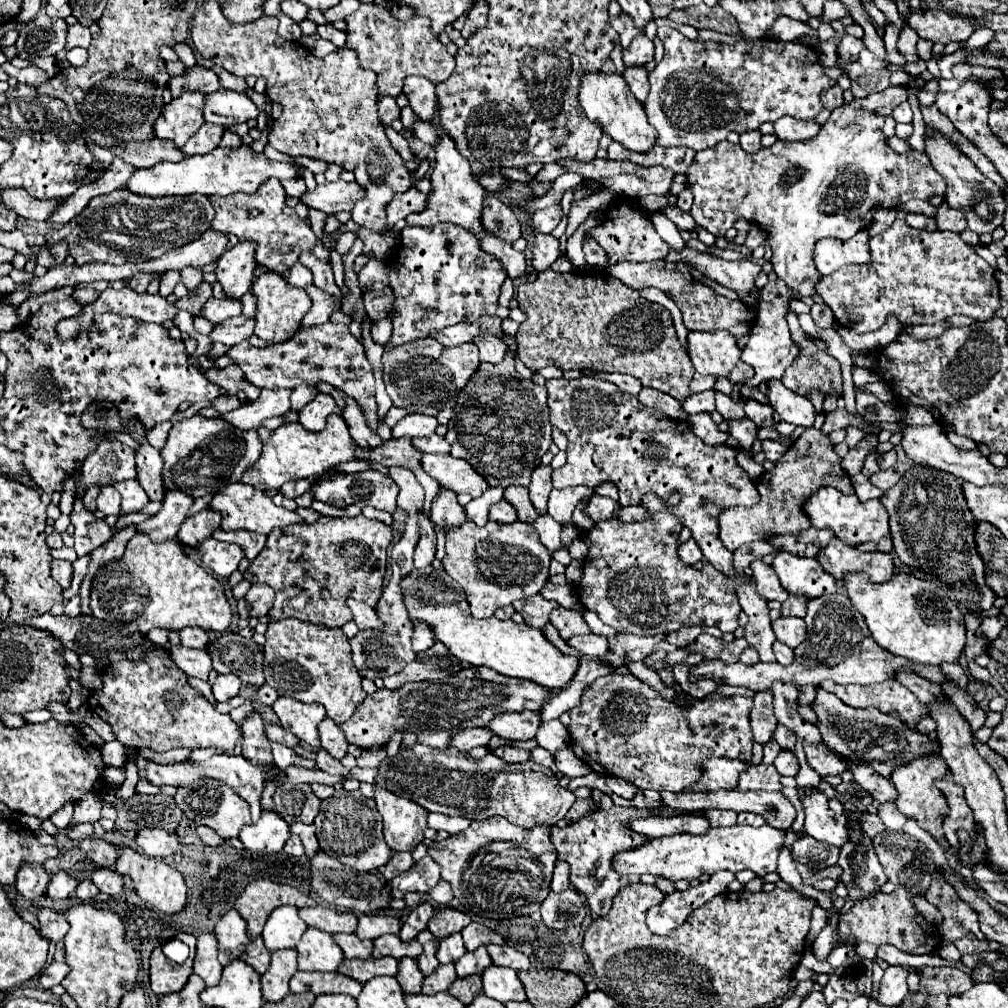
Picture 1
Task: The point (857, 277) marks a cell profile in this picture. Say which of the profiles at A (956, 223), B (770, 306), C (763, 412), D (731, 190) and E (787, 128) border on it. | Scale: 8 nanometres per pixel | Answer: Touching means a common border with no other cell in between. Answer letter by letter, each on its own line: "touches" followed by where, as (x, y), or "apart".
A: touches (949, 230)
B: apart
C: apart
D: touches (815, 283)
E: apart

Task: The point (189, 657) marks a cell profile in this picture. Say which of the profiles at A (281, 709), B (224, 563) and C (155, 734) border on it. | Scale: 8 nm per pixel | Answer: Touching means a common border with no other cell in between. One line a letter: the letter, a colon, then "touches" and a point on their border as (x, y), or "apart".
A: apart
B: apart
C: touches (176, 664)

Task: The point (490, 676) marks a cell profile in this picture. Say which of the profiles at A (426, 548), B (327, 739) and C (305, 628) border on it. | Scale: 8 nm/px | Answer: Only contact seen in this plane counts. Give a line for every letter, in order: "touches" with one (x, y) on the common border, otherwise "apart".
A: apart
B: touches (344, 735)
C: touches (355, 710)

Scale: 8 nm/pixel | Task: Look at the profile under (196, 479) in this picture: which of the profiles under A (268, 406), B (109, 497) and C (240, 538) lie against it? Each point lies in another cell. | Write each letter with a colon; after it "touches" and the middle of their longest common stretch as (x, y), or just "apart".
A: touches (235, 426)
B: apart
C: apart

